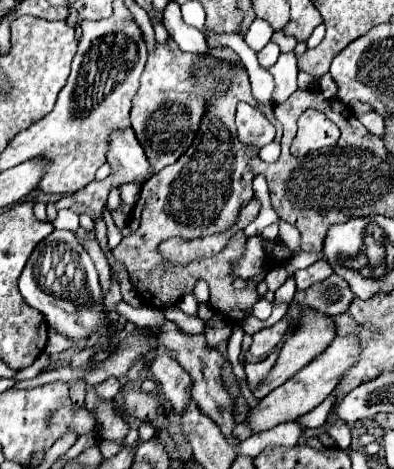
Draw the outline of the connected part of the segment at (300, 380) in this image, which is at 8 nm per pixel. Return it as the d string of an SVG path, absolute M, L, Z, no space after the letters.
M353 336L335 338L323 350L323 354L319 354L311 364L307 364L303 370L299 370L283 386L279 386L279 390L273 390L271 394L267 394L267 398L259 400L259 404L249 410L247 422L249 422L251 430L253 430L253 434L265 432L269 428L275 428L281 422L293 422L299 416L303 416L309 410L313 410L315 406L319 406L333 392L333 388L337 386L343 370L347 370L347 368L351 368L355 364L357 356L359 356L359 342Z

